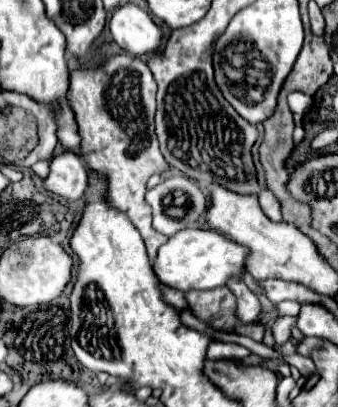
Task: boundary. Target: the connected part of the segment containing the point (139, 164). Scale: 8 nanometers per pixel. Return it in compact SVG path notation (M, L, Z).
M121 55L99 69L73 71L67 93L81 135L81 157L91 171L107 179L107 203L131 219L147 245L149 261L155 259L159 245L167 241L151 227L151 207L145 201L149 177L157 169L169 169L159 151L153 125L155 91L157 83L149 67L141 59Z

